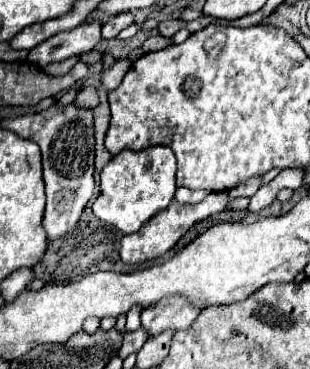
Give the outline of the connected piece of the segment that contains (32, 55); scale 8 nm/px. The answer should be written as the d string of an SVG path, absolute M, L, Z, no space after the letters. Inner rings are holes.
M96 20L90 24L80 24L74 30L60 32L32 48L28 52L28 62L36 66L46 66L50 62L60 62L70 56L90 52L100 42L100 28L102 24Z

